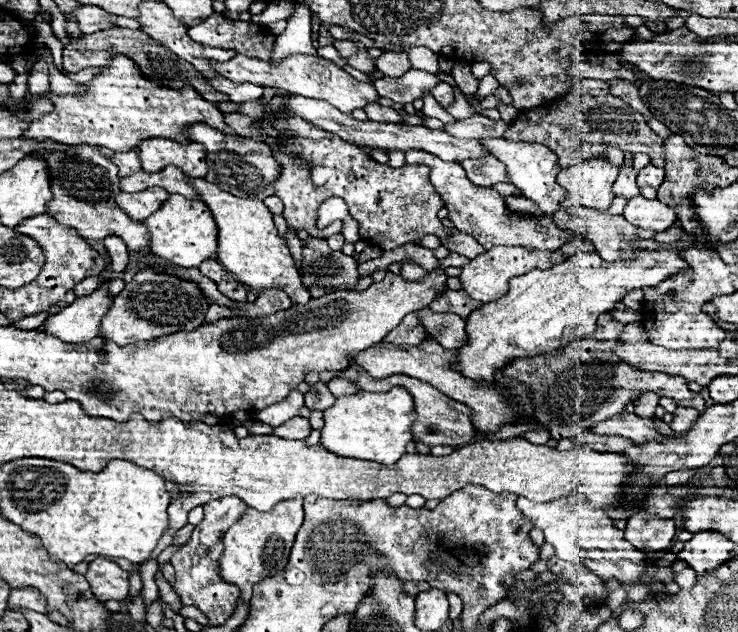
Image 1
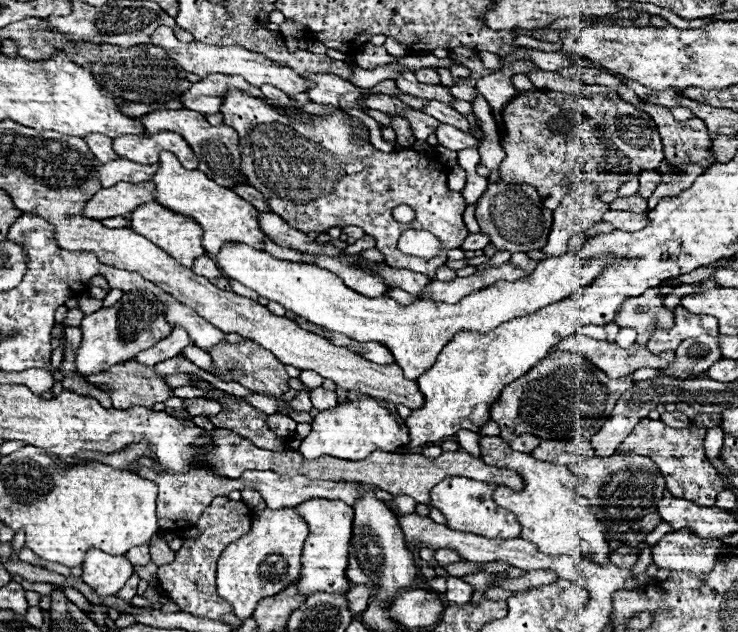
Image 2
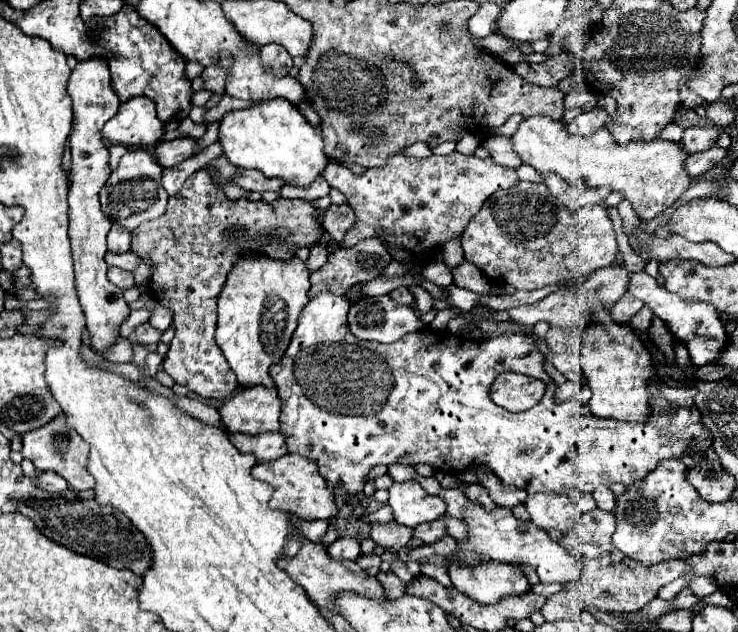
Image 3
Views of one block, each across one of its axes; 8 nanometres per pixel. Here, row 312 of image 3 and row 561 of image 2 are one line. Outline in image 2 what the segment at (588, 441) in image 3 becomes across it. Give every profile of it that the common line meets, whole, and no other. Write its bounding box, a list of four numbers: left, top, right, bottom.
[296,500,354,594]

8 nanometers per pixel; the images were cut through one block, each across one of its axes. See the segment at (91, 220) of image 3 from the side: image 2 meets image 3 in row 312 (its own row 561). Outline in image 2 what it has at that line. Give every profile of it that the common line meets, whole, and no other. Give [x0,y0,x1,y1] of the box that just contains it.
[82,550,134,596]

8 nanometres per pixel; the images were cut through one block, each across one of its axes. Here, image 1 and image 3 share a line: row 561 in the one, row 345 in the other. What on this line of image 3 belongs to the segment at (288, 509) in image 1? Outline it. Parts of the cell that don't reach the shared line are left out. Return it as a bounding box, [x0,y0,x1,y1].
[216,258,310,388]

